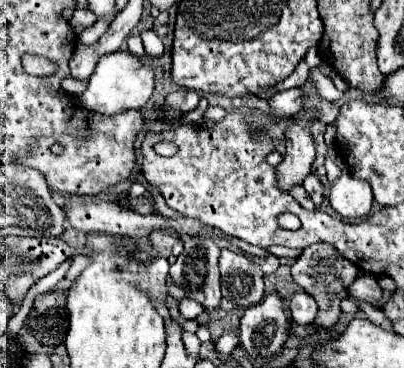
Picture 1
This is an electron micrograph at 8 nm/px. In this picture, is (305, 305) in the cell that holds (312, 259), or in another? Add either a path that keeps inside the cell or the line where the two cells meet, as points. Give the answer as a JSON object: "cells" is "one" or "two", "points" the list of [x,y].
{"cells":"two","points":[[303,290],[306,293],[309,293],[315,299],[315,302],[318,306],[317,315],[314,317],[314,322],[311,326]]}

